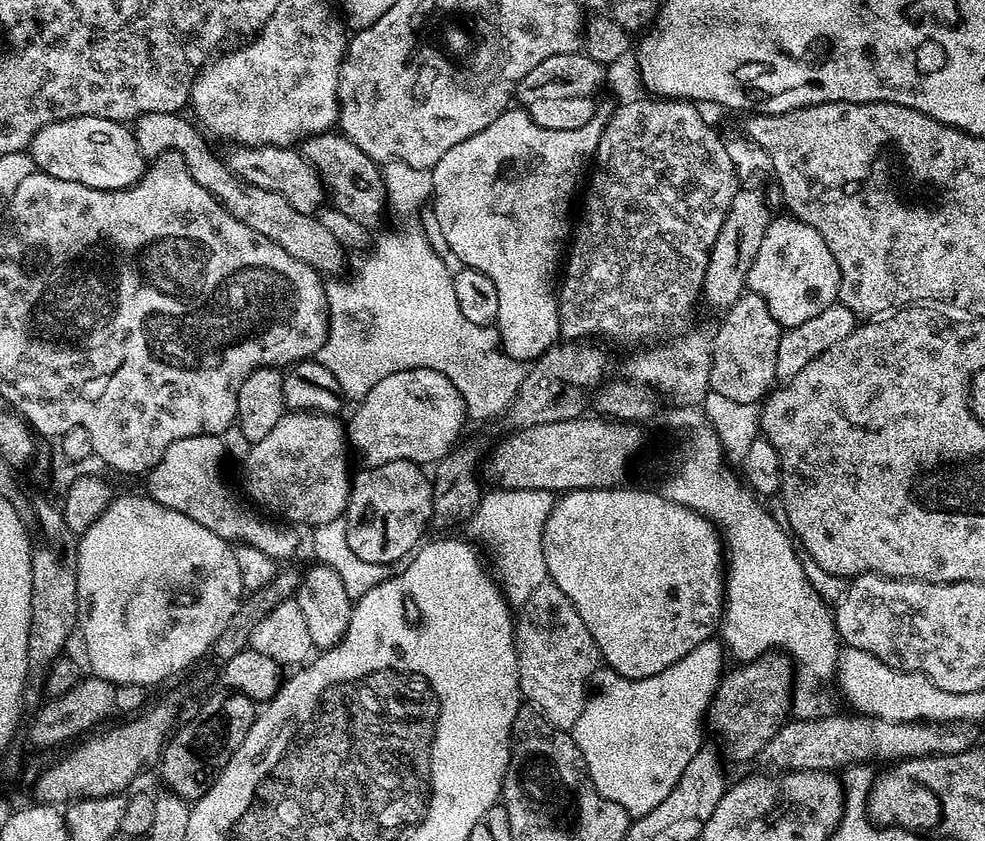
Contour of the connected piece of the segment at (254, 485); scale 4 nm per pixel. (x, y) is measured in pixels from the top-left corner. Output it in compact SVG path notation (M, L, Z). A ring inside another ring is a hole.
M311 410L285 411L273 429L261 441L253 443L248 448L248 457L244 460L244 488L254 503L265 508L265 513L293 525L310 524L309 526L317 526L343 517L344 511L348 508L348 496L352 493L350 472L348 476L350 444L346 439L345 425L340 425L336 418L332 414L321 414Z

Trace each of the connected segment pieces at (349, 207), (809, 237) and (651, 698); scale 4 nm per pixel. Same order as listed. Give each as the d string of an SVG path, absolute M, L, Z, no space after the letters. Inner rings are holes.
M329 130L317 136L307 136L305 140L300 141L298 151L316 168L330 197L331 207L364 224L367 229L375 229L380 215L383 212L385 215L388 202L381 165L371 160L357 144L350 142L347 136L336 130Z
M791 214L772 218L757 257L748 268L747 291L758 294L770 308L781 329L790 329L829 311L840 294L840 271L826 238Z
M713 638L694 646L694 650L674 661L666 670L644 676L641 680L619 676L611 670L597 671L594 687L585 699L574 729L576 745L596 789L610 802L618 802L618 806L627 810L629 817L650 814L650 810L654 810L654 806L674 790L678 778L682 778L682 770L686 770L686 762L690 762L702 747L700 723L703 720L705 723L709 715L712 699L725 671L724 660L725 649L719 639Z

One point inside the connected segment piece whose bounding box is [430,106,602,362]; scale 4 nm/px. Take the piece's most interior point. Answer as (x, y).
(503, 198)

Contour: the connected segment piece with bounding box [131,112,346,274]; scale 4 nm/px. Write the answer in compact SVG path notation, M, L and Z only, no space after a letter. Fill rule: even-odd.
M144 112L136 117L131 134L136 139L138 150L146 158L164 158L175 154L187 166L190 178L194 178L198 186L207 190L231 216L238 218L238 222L246 222L250 230L258 230L262 238L270 238L270 242L282 246L282 250L298 258L298 262L306 262L306 266L321 274L343 273L340 271L344 268L346 249L316 220L315 215L294 210L294 206L290 206L290 202L286 202L282 194L262 190L262 186L246 182L241 176L235 176L228 169L227 163L221 157L219 160L211 148L204 144L205 137L201 129L189 120L184 114L174 112Z

